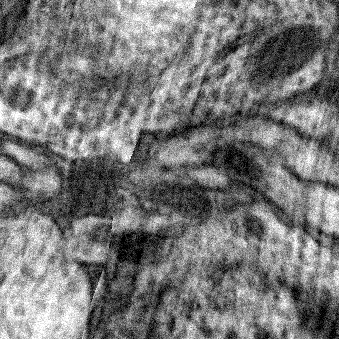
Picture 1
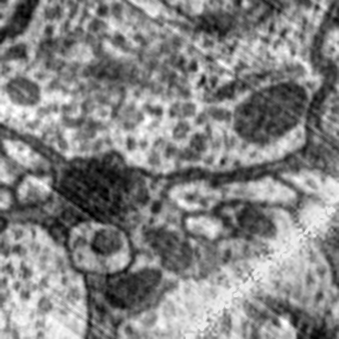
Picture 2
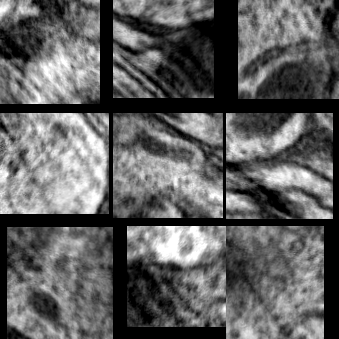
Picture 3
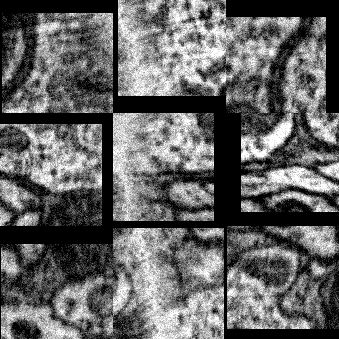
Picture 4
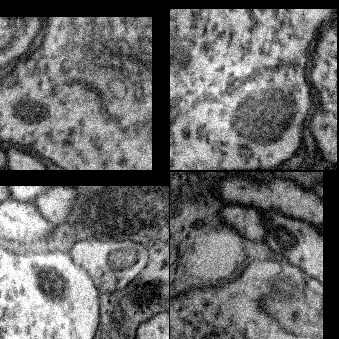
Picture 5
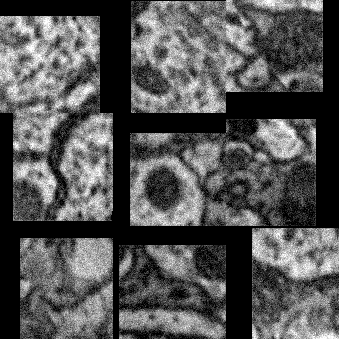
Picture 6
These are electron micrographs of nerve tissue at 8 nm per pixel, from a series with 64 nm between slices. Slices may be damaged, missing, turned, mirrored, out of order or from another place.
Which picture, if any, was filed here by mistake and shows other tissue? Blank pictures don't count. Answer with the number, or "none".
none

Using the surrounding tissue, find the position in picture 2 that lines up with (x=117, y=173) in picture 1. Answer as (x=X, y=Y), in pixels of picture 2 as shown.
(x=119, y=175)

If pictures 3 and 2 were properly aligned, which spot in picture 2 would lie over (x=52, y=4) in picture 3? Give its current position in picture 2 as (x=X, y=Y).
(x=177, y=252)

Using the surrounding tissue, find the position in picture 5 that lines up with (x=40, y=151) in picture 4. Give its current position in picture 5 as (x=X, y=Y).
(x=52, y=120)

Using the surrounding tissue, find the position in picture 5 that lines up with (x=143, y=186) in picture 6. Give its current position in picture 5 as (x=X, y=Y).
(x=40, y=290)

